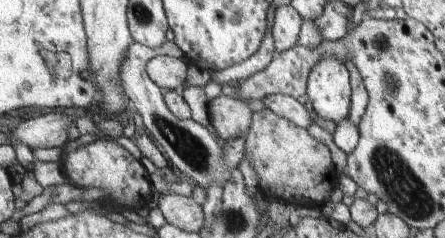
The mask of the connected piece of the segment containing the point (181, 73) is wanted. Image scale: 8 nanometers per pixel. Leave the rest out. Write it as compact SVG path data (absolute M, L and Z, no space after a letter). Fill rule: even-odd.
M160 55L148 63L152 80L165 91L178 90L188 80L188 63L185 58Z

